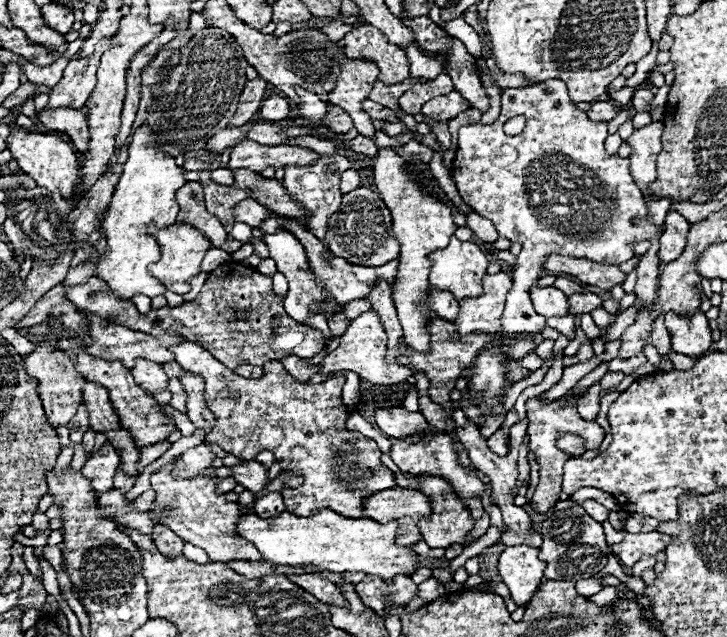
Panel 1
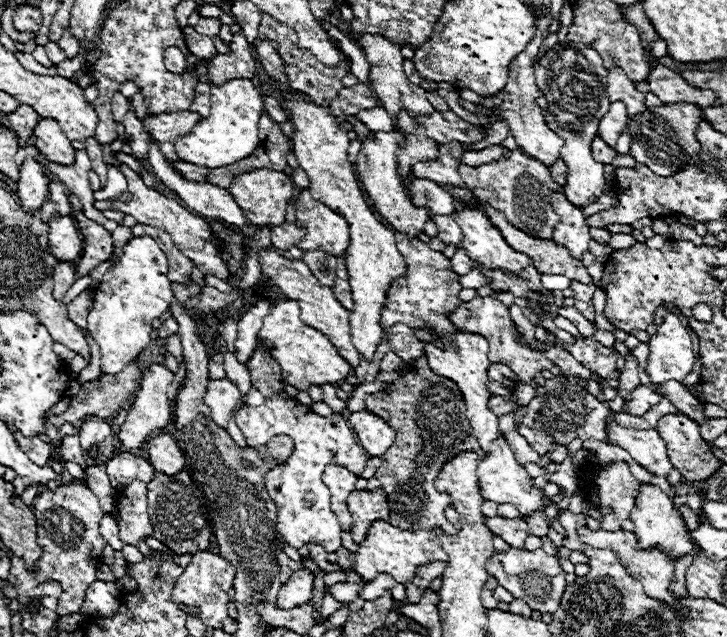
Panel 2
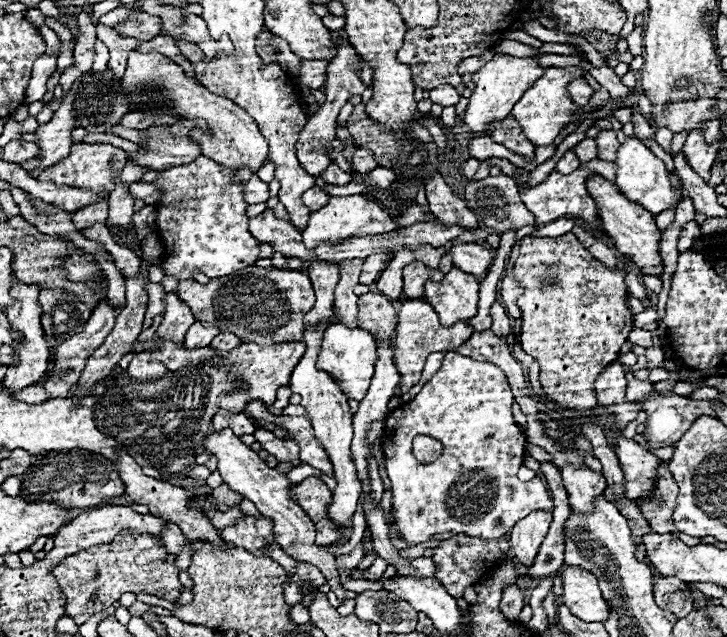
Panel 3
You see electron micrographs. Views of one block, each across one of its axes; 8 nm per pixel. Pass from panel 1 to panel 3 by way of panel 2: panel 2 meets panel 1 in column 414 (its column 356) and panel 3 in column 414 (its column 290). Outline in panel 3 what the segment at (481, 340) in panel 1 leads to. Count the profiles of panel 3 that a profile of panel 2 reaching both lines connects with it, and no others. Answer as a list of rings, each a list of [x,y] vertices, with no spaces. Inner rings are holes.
[[[414,260],[404,268],[404,296],[412,300],[424,300],[422,288],[426,280],[438,280],[438,278],[442,278],[440,270],[426,268],[422,262]]]

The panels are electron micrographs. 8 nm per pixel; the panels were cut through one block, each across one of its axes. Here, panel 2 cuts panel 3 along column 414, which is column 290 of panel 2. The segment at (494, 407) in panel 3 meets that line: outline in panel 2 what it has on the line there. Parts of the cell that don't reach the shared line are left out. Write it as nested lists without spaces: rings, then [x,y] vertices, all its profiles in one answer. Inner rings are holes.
[[[284,388],[274,396],[266,398],[262,406],[244,406],[236,414],[236,424],[242,430],[248,446],[264,446],[272,436],[288,434],[294,440],[294,454],[286,464],[276,466],[264,476],[266,490],[276,504],[276,532],[284,538],[286,544],[300,548],[314,540],[326,552],[336,552],[340,548],[340,522],[338,516],[330,510],[330,494],[322,482],[322,472],[328,464],[338,464],[348,468],[354,474],[360,474],[370,458],[360,446],[356,434],[352,432],[348,420],[342,414],[318,416],[308,404],[302,404],[296,398],[288,398]]]

